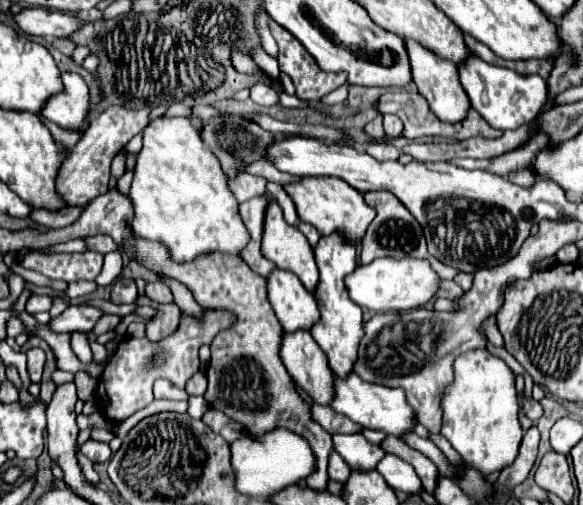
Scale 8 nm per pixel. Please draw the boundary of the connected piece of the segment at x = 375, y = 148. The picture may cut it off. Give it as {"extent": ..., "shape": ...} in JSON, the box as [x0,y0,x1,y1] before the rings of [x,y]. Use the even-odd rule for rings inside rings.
{"extent":[367,143,401,161],"shape":[[[373,143],[367,147],[367,153],[371,153],[371,157],[375,157],[377,161],[387,161],[387,159],[399,159],[401,151],[395,149],[389,143]]]}

